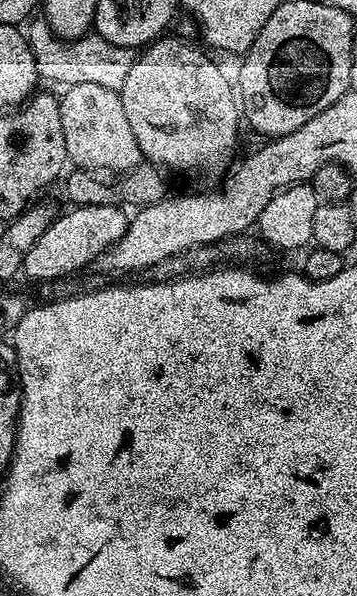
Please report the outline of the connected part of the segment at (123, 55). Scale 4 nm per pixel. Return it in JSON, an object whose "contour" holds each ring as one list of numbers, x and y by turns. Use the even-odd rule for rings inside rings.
{"contour":[[44,21,29,24,30,48,36,57,36,69,43,80,62,83,63,88,72,85,104,85,104,89,121,92,126,74,132,62,131,48,112,45,96,33,87,33,81,39,65,40,55,37]]}

